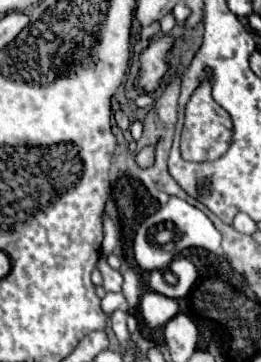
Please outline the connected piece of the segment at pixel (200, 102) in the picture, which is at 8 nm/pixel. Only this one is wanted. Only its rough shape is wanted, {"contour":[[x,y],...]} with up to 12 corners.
{"contour":[[208,81],[192,93],[182,157],[212,161],[232,141],[232,119]]}

